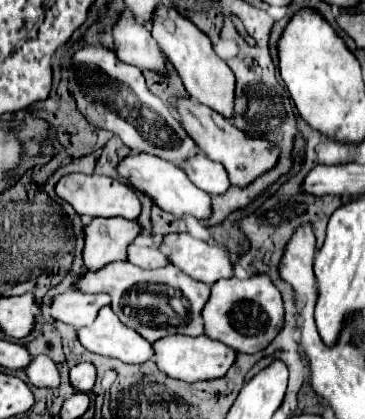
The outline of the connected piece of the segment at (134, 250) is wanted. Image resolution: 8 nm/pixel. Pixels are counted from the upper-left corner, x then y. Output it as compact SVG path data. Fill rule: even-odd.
M137 244L129 246L129 262L139 268L163 268L169 264L169 258L159 248L141 248Z

